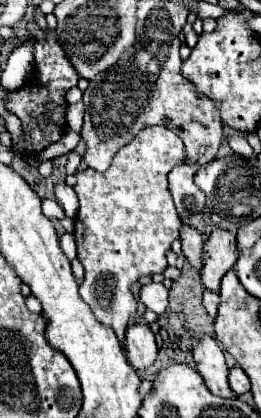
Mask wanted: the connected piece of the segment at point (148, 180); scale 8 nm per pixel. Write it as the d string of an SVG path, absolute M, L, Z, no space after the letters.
M147 126L137 134L127 146L123 146L107 172L95 172L95 170L81 170L77 172L77 184L75 192L79 196L79 212L75 216L75 242L77 242L77 258L81 260L85 268L83 284L79 286L81 298L89 304L93 316L103 326L109 326L123 350L125 350L125 332L129 318L135 318L137 302L129 290L133 282L137 282L141 276L163 272L167 268L165 254L171 248L171 242L179 238L179 226L181 218L175 210L171 192L167 188L167 174L173 166L179 166L185 162L185 150L181 146L181 140L177 134L169 132L165 126Z

